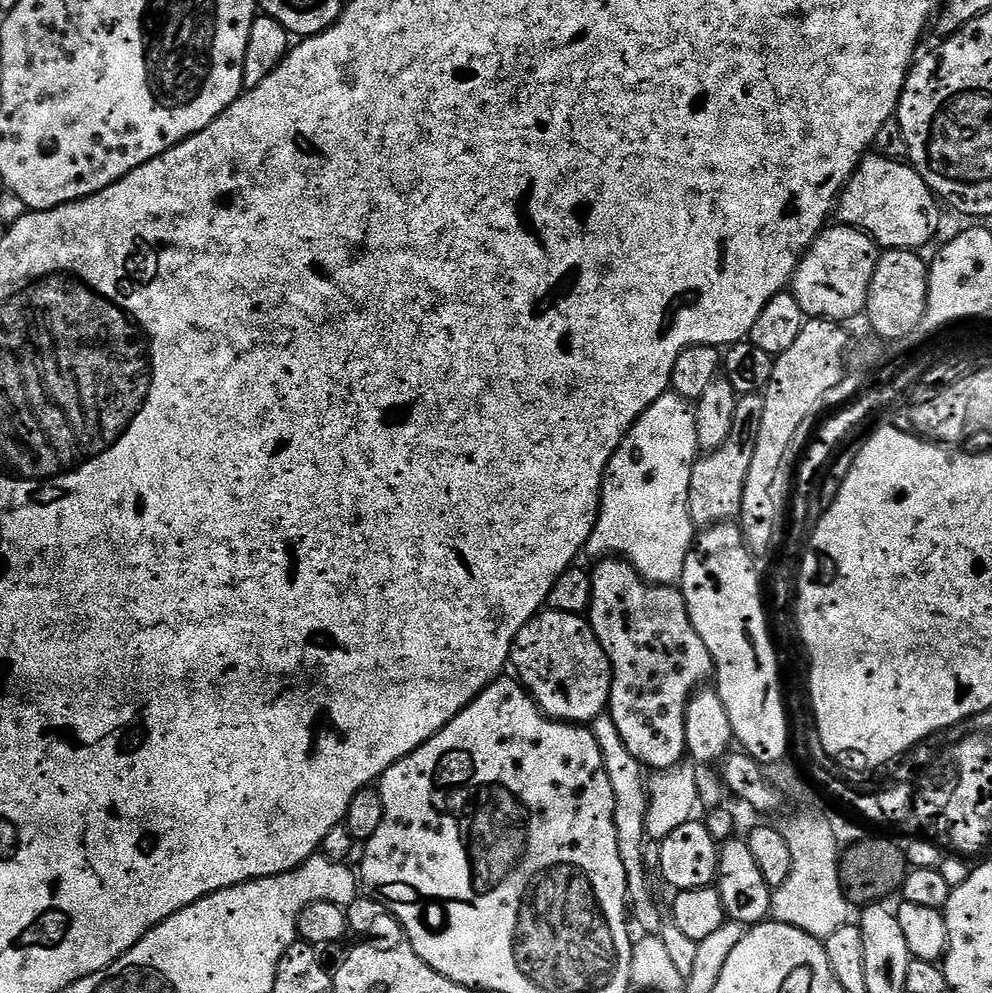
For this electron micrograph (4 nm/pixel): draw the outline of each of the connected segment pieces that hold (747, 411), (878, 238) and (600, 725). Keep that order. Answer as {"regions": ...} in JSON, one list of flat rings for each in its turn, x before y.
{"regions":[[[759,392,740,396,734,410,734,426,730,426,730,438,718,450,697,459,690,474,688,509,697,529,711,528,713,524,735,521,742,510,742,490,746,490,746,474,750,474,750,462,754,458,754,442,758,438,758,426,762,426,763,395]],[[879,154,865,155,848,179,848,185,840,191,840,199,836,201,834,216,841,225,856,228,871,236,874,243,884,250,920,250,936,236,936,227,940,224,940,208,938,197,932,187,919,176,911,163,903,159,892,159]],[[602,715,590,725,594,742,602,750,602,762,606,766,606,775,610,778,610,790,614,790,614,830,618,834,618,858,622,858,622,870,626,870,626,898,628,915,644,927,649,936,660,936,663,933,664,920,656,909,656,900,652,897,652,888,648,885,648,868,644,865,644,842,649,839,646,828,648,790,646,787,646,769,643,764,626,750,614,718]]]}

